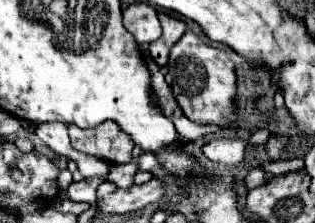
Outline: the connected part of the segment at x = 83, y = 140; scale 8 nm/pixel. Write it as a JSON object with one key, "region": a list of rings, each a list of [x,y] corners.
{"region":[[[105,121],[89,129],[69,125],[69,137],[71,145],[87,155],[105,159],[109,163],[131,161],[133,141],[119,129],[119,125],[115,125],[115,121]]]}

